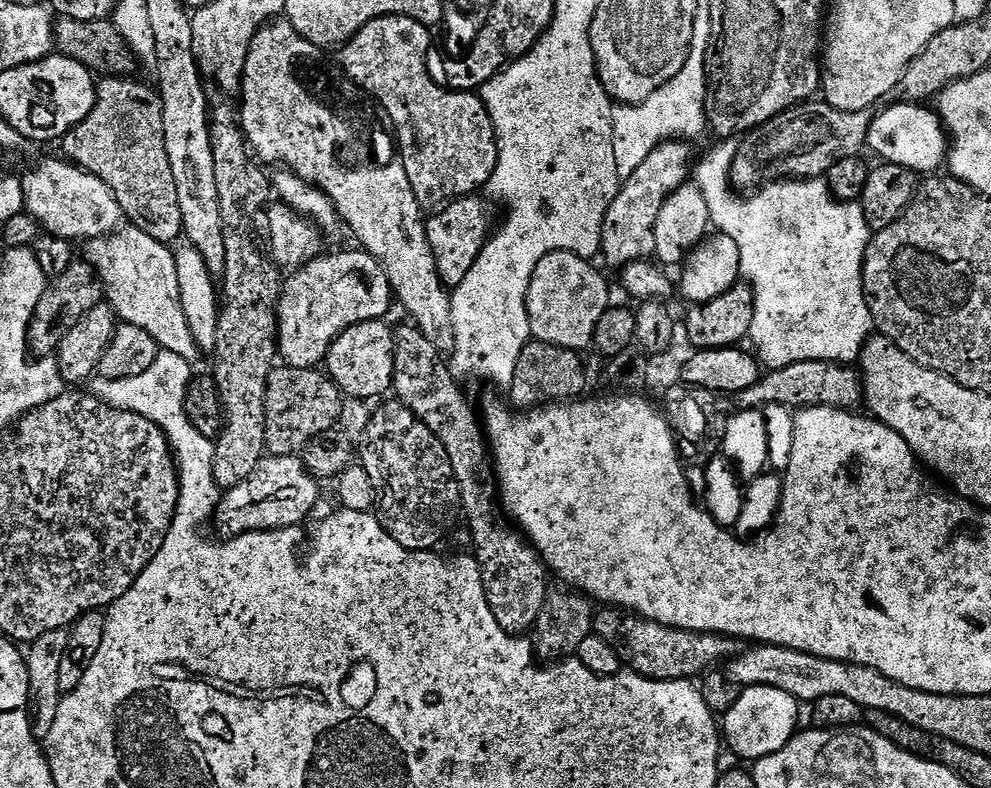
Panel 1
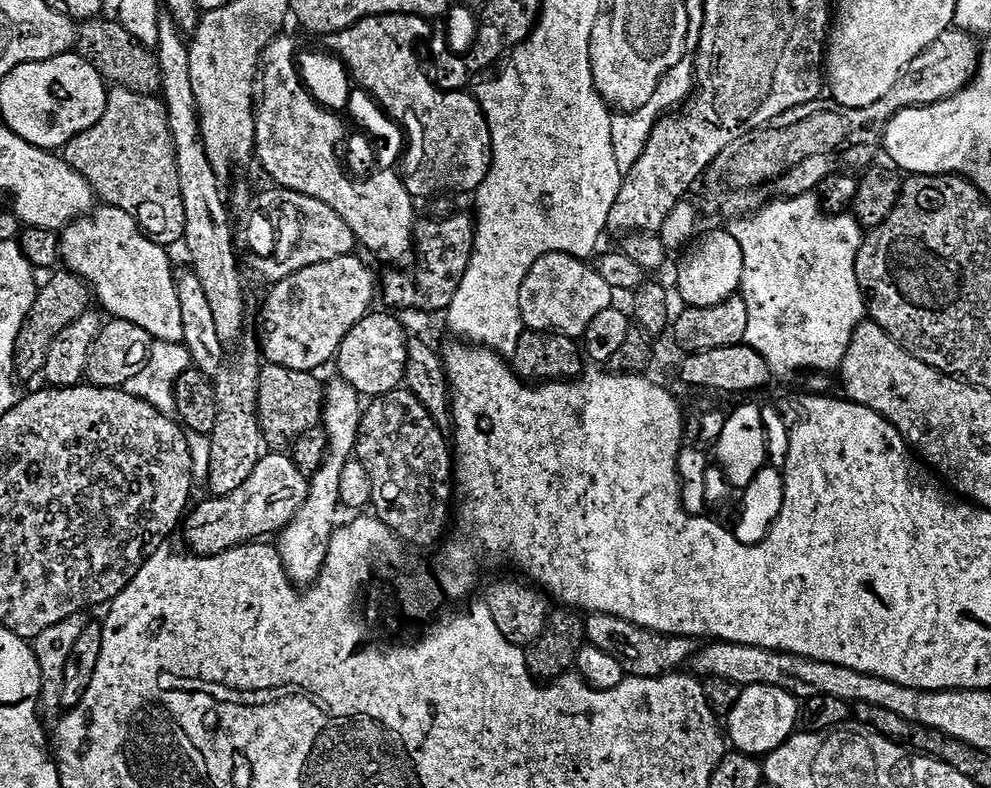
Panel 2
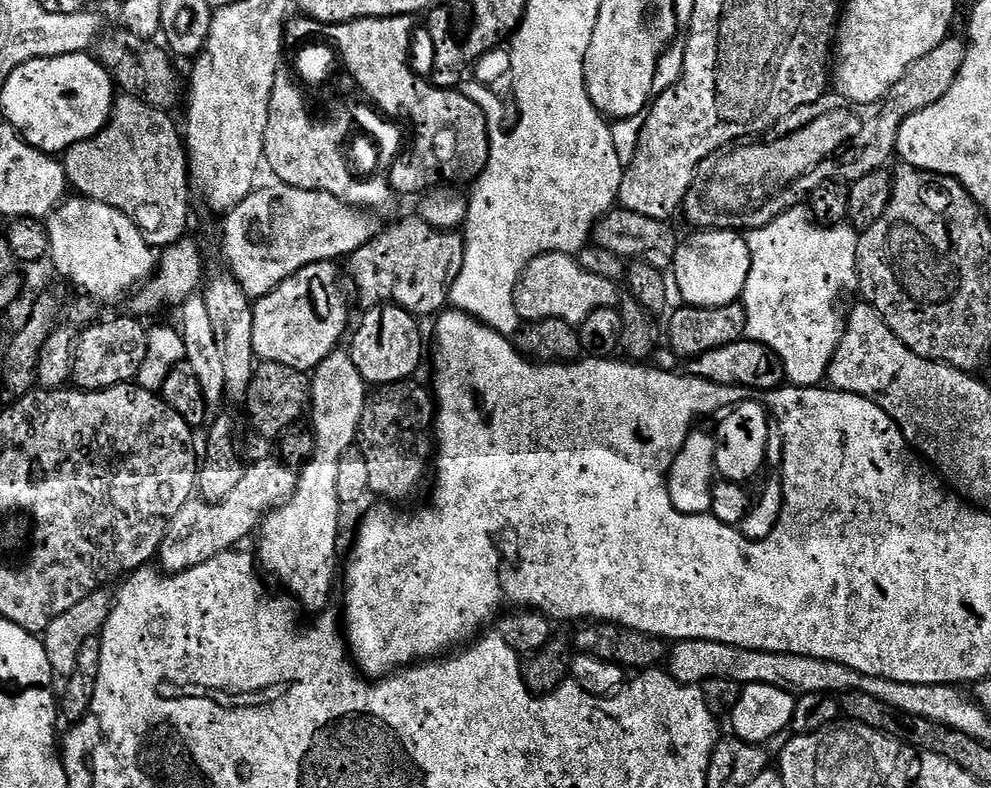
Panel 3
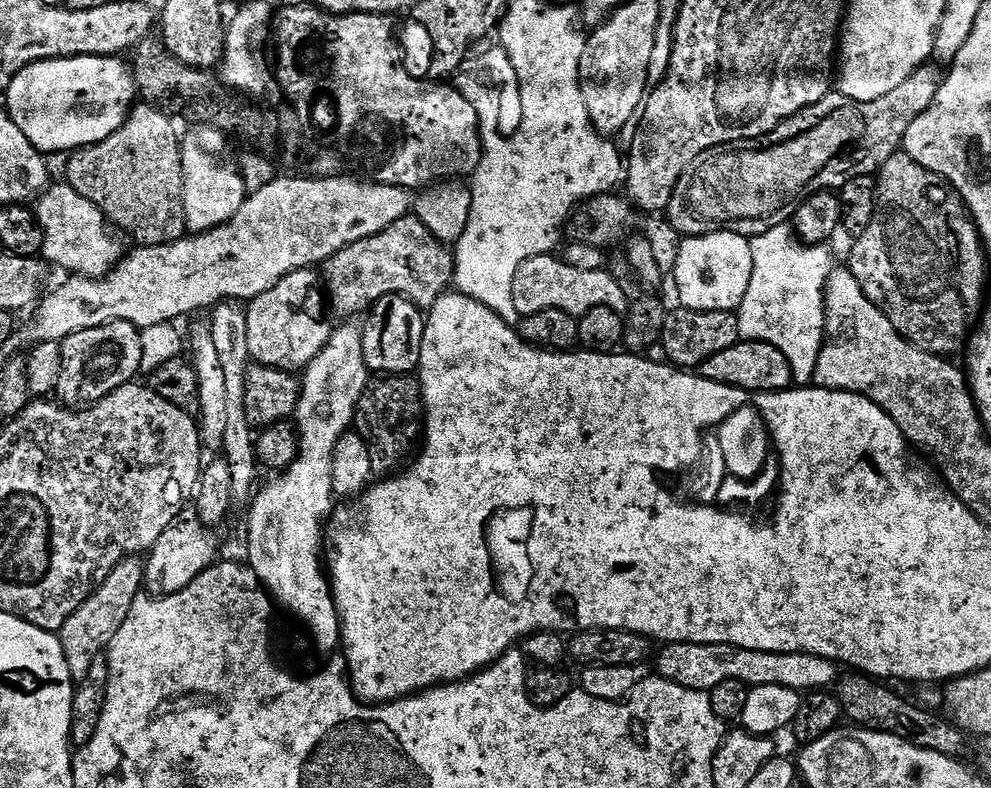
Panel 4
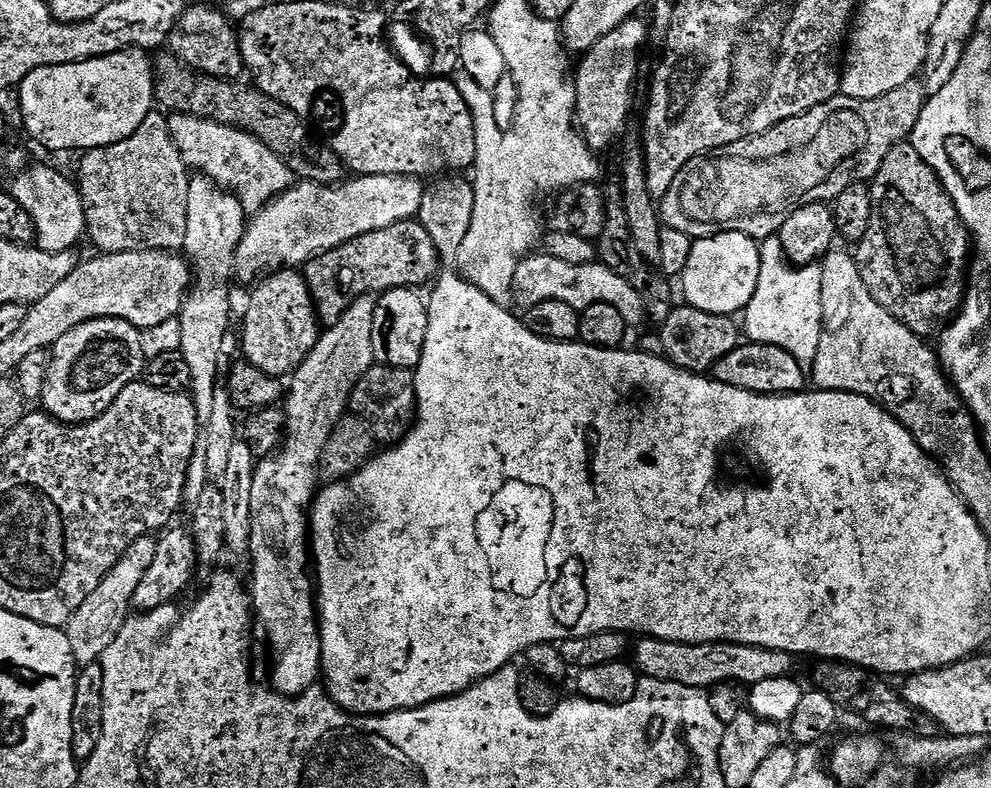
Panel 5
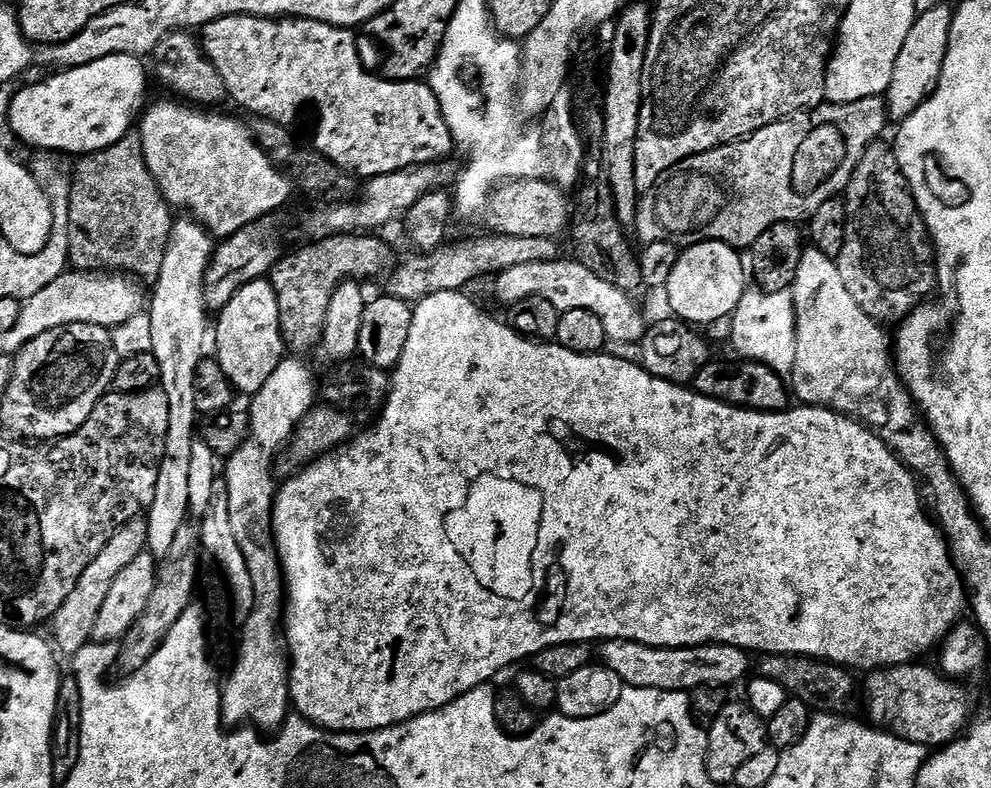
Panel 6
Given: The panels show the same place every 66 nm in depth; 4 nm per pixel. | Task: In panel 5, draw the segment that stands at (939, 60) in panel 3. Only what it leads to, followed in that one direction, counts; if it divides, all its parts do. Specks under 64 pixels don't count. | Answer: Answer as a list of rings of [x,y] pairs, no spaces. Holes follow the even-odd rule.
[[[919,79],[906,82],[901,87],[890,90],[889,94],[884,94],[881,98],[862,100],[863,117],[867,119],[866,145],[832,169],[826,181],[818,188],[819,197],[825,201],[834,202],[841,196],[842,191],[852,184],[870,182],[881,169],[882,162],[886,160],[886,156],[894,145],[907,141],[911,137],[925,103],[926,88]]]

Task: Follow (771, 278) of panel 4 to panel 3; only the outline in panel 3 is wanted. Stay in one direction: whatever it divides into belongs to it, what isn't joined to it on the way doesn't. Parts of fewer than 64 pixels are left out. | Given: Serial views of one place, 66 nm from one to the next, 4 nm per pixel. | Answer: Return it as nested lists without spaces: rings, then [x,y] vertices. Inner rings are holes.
[[[797,206],[788,208],[780,217],[774,218],[768,225],[762,226],[760,229],[754,229],[747,233],[746,239],[748,248],[752,252],[752,261],[750,262],[750,274],[746,278],[746,286],[744,287],[744,294],[742,303],[746,310],[746,330],[744,331],[747,339],[758,342],[762,346],[766,346],[775,354],[782,362],[784,367],[784,374],[787,383],[793,388],[814,388],[825,383],[828,375],[828,367],[834,358],[834,354],[838,350],[838,342],[844,333],[844,325],[846,323],[845,309],[840,309],[840,303],[844,300],[844,291],[848,287],[857,283],[858,277],[856,275],[856,241],[857,233],[848,226],[827,227],[821,226],[813,219],[811,211],[807,207]]]

